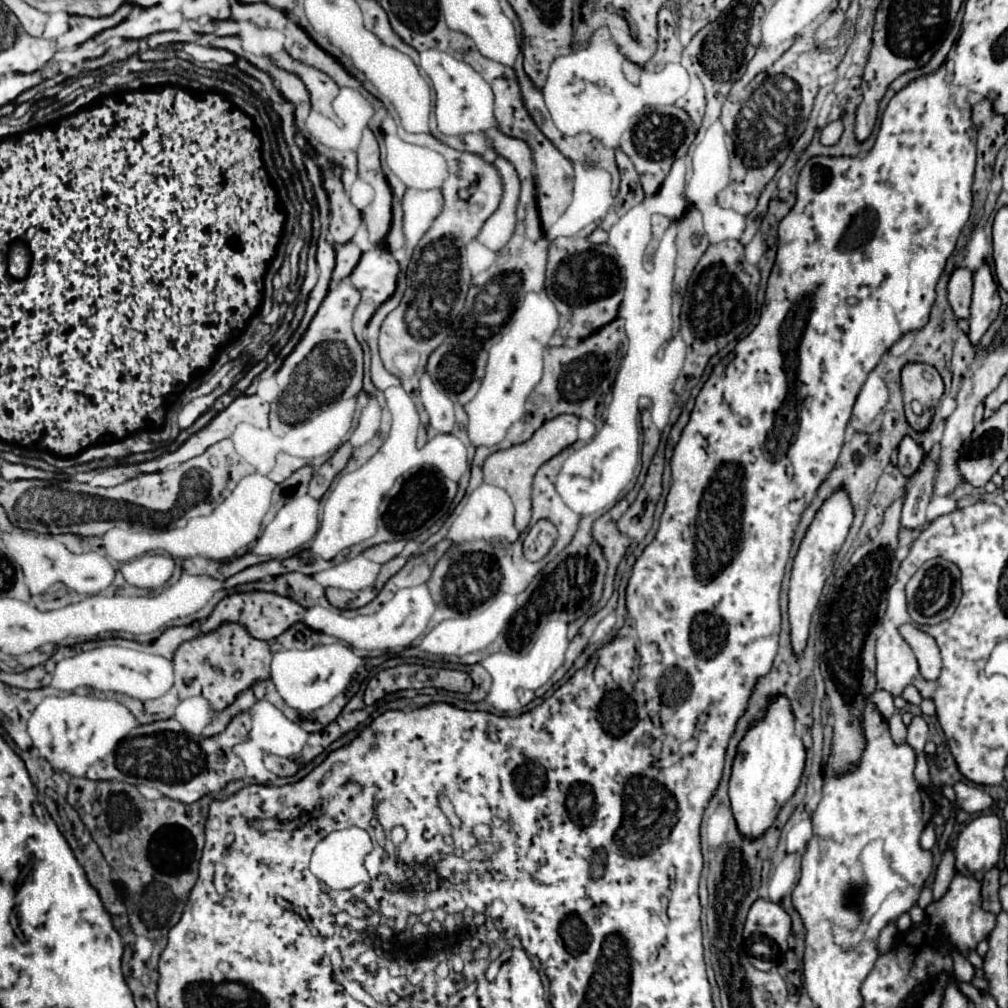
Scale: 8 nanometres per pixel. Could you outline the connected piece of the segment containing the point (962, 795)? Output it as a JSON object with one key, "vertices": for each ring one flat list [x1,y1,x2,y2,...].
{"vertices":[[957,782,957,784,953,784,953,790,957,794,959,808,963,808,969,814,981,812,981,810,985,810,985,808,989,808,993,804,991,796,987,792,983,792,983,790,979,790,977,786,971,786,971,784,965,784,965,782]]}

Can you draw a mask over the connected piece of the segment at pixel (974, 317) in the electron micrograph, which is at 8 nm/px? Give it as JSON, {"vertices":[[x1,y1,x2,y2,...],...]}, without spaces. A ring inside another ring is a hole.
{"vertices":[[981,264,973,272,973,302,971,302,971,316,969,316,969,338,973,344,981,340,989,324,997,318,1001,308,1001,298,997,292,997,284,987,264]]}

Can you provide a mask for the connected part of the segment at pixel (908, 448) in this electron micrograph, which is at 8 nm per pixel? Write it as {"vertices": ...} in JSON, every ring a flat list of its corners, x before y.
{"vertices":[[905,436,899,444,899,470,901,470,901,474,911,478,919,470,923,460,925,460,925,450,911,436]]}

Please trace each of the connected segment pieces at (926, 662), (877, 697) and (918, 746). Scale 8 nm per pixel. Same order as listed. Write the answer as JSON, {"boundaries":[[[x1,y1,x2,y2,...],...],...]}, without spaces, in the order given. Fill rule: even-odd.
{"boundaries":[[[905,624,901,628,901,634,914,650,922,677,937,680,941,674,941,652,937,642,931,642,929,634,917,630,913,624]],[[875,690,869,700,875,704,875,708,885,716,885,718,891,718,895,714,895,706,893,706,893,696,885,690]],[[913,716,911,724,907,726,907,744,913,746,917,752,923,752,925,742,929,740,929,726,921,716]]]}

